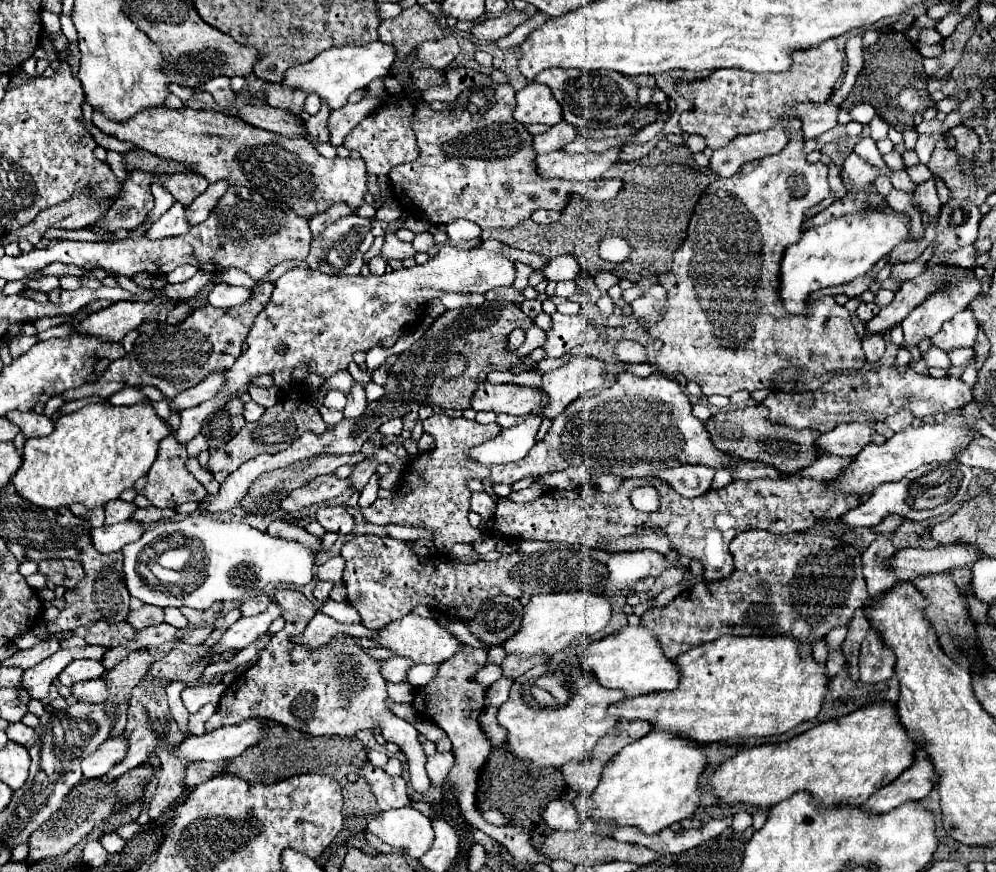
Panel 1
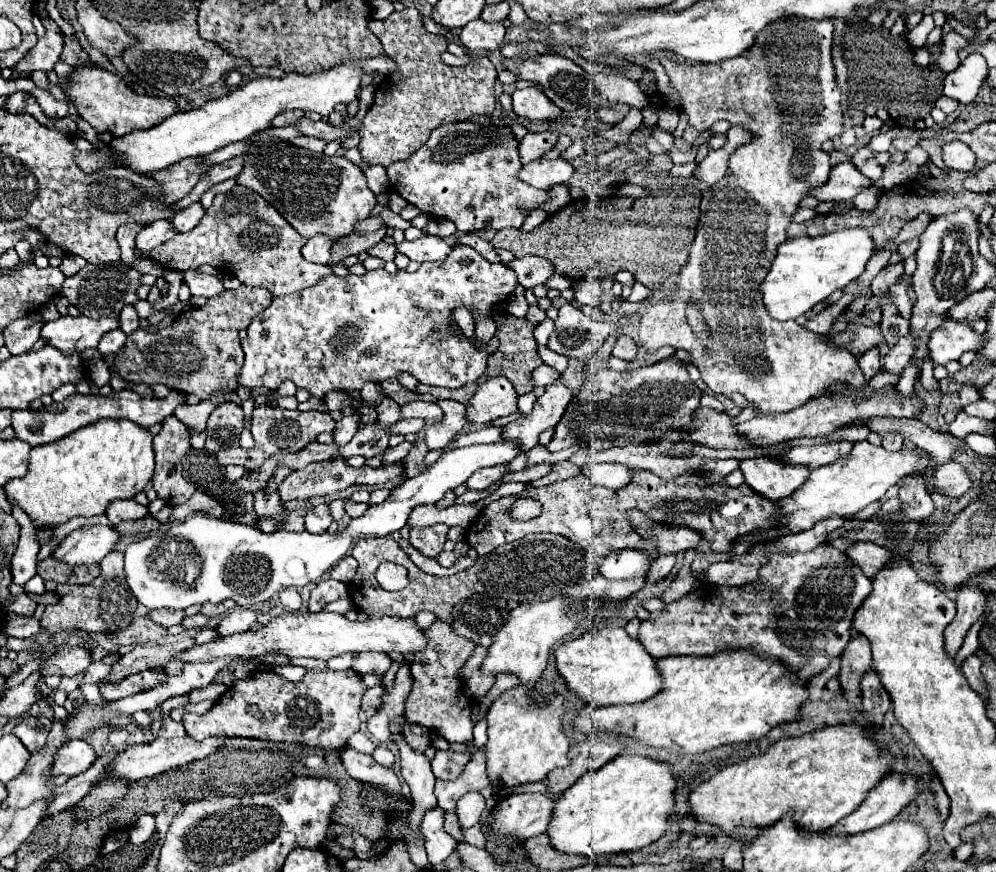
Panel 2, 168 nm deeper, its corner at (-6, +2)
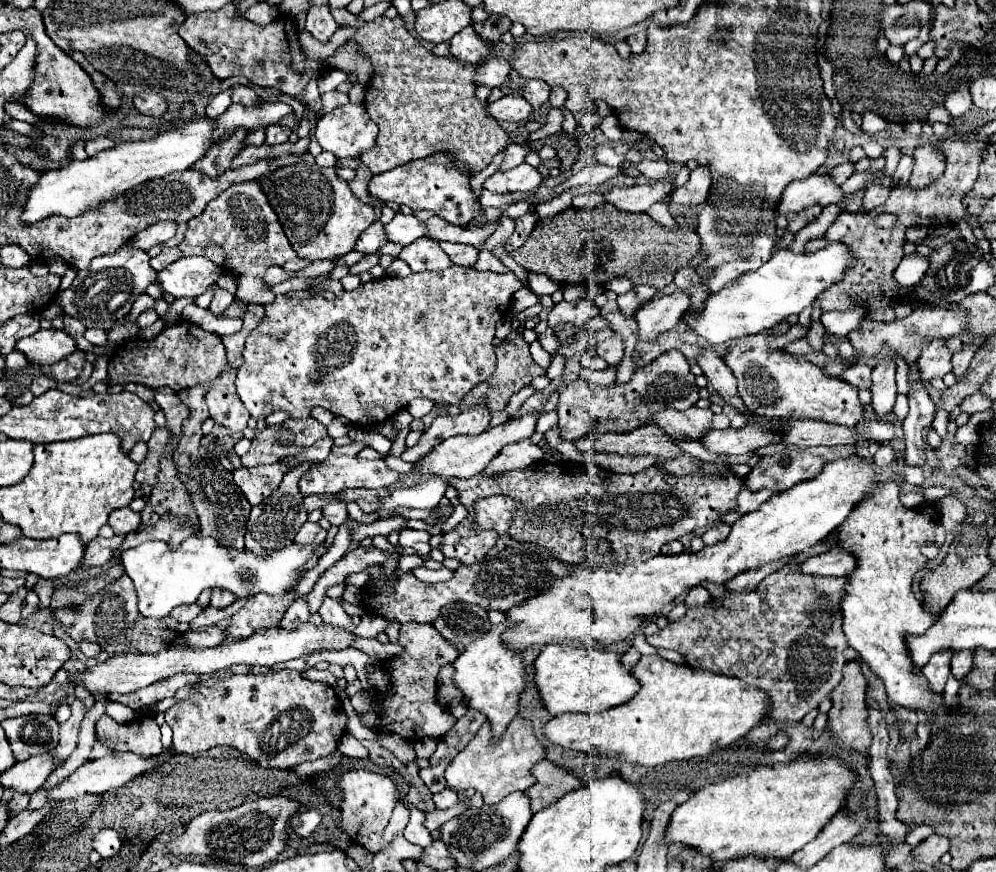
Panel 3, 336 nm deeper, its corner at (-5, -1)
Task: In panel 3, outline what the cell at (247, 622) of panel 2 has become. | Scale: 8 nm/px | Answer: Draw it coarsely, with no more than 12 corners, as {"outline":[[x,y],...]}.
{"outline":[[221,625],[187,631],[189,647],[211,647],[223,641]]}

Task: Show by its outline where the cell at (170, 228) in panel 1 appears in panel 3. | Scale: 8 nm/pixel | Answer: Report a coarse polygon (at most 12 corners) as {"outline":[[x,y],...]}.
{"outline":[[123,245],[77,271],[57,301],[109,329],[155,283],[149,253]]}

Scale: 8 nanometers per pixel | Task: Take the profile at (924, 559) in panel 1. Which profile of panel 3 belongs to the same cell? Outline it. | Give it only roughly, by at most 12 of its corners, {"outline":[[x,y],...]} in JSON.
{"outline":[[841,545],[807,559],[809,575],[853,573],[857,559]]}

